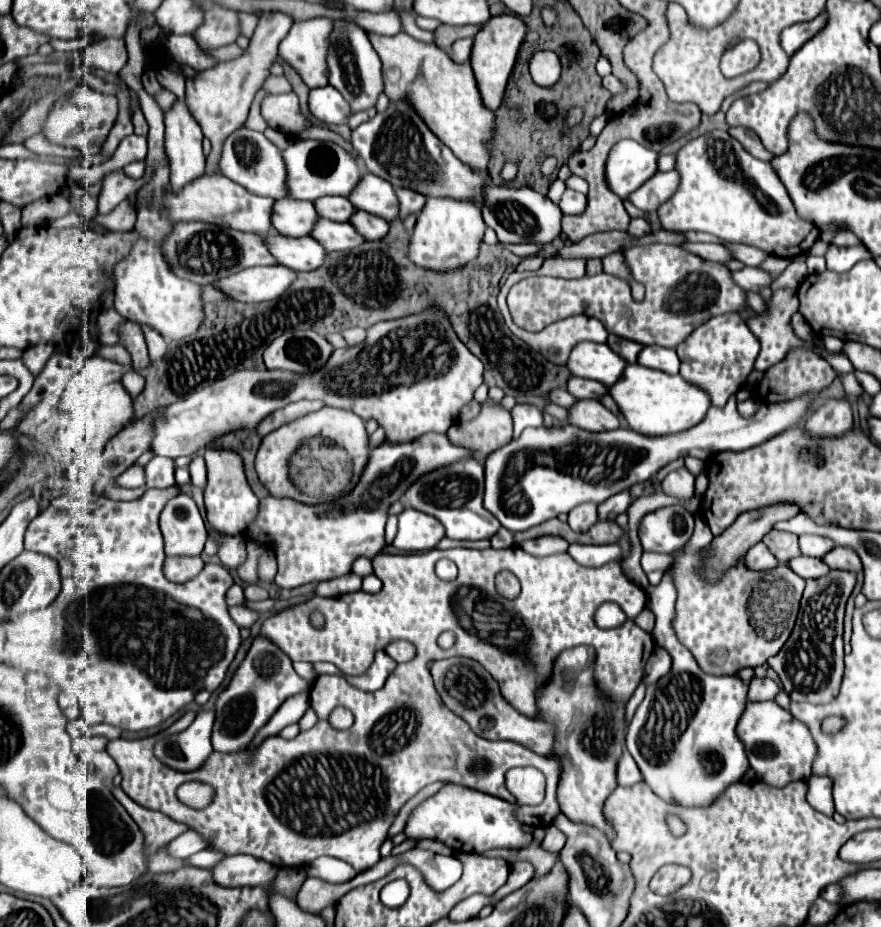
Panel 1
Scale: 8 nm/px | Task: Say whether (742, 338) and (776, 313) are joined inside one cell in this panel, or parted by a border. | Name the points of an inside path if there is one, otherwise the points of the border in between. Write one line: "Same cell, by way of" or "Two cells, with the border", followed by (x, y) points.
Two cells, with the border (746, 320), (749, 330), (751, 330), (751, 332), (755, 335), (755, 338), (757, 338), (760, 344), (759, 355), (755, 360), (754, 368)

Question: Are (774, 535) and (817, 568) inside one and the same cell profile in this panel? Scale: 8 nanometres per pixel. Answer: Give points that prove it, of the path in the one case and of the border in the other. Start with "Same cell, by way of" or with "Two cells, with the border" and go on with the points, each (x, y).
Two cells, with the border (786, 564), (789, 560), (795, 559), (797, 556), (801, 555)

